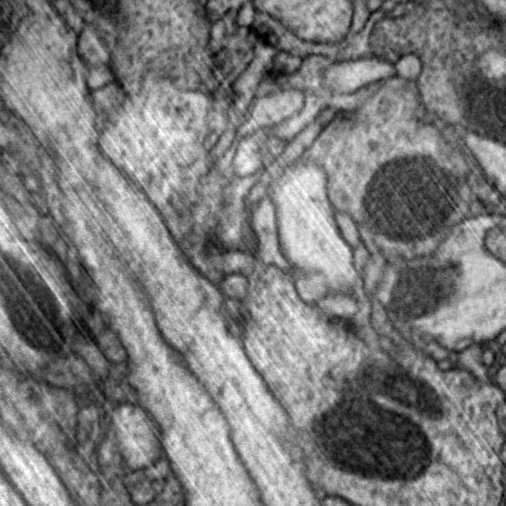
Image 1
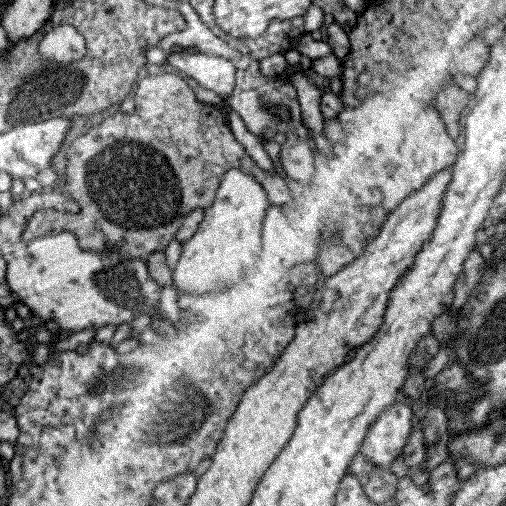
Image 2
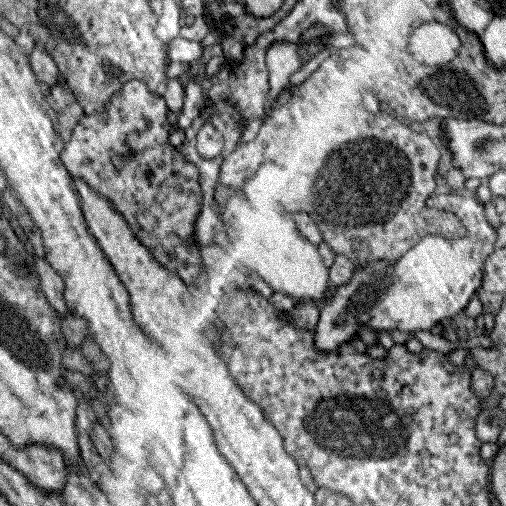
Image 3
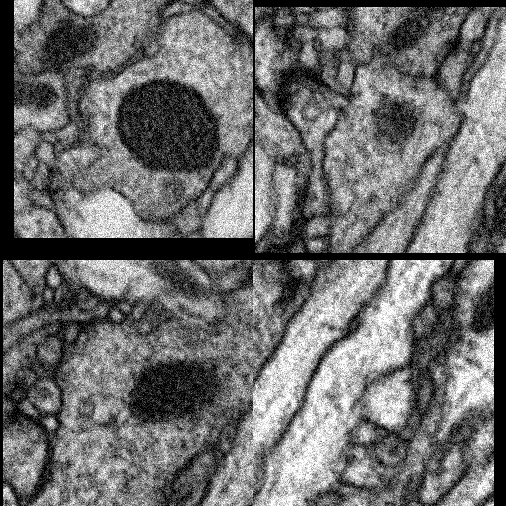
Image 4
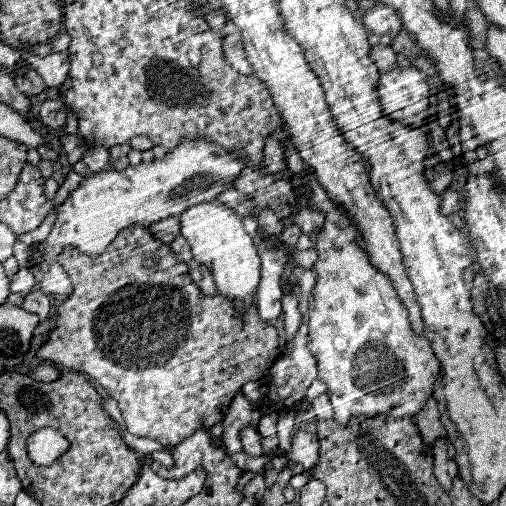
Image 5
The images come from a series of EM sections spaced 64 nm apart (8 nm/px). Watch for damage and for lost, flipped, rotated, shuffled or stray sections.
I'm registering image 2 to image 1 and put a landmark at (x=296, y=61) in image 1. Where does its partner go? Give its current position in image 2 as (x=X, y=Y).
(x=261, y=62)

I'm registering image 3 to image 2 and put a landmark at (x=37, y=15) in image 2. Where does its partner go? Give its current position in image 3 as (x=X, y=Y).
(x=459, y=14)

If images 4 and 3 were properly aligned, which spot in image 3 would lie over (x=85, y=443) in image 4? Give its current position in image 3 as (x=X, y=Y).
(x=453, y=472)

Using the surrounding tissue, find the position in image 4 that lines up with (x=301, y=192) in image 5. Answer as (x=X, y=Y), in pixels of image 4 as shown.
(x=290, y=293)

